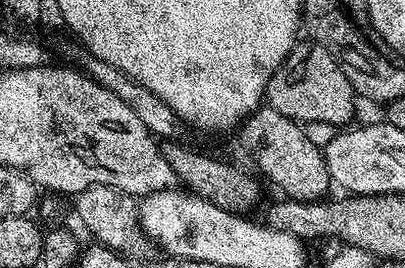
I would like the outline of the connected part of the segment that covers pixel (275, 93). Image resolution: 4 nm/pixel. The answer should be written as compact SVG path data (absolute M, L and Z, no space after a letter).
M305 40L294 46L293 51L281 61L265 88L264 101L292 122L326 122L329 126L337 126L333 128L341 128L353 114L353 98L355 91L345 67L331 52L327 52L327 48Z

